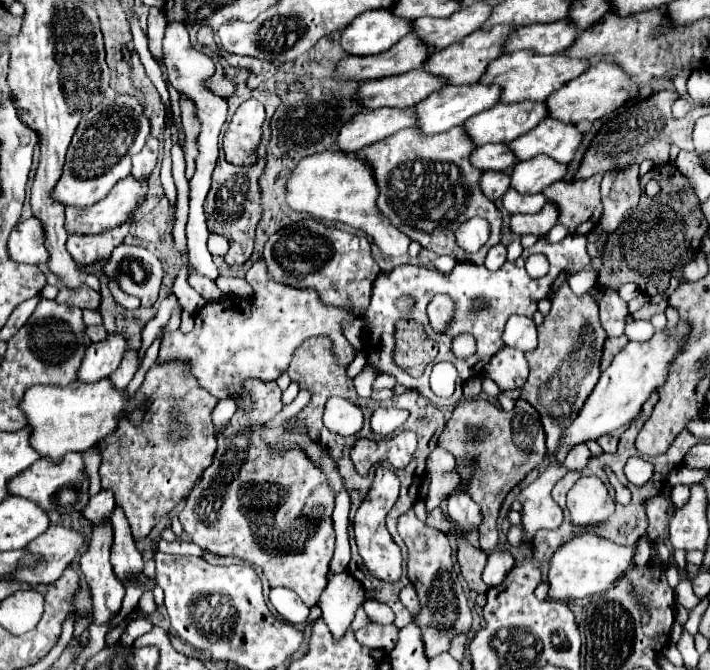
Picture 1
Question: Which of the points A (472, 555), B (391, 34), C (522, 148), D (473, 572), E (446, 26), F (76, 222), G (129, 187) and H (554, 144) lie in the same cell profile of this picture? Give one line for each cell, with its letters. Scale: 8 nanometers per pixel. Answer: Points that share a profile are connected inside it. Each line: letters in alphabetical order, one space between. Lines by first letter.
A D
B
C H
E
F G

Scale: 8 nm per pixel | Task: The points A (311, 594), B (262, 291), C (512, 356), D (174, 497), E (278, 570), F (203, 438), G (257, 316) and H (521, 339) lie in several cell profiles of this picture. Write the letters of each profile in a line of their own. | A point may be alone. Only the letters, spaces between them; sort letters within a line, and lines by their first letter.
A E
B G
C
D F
H

